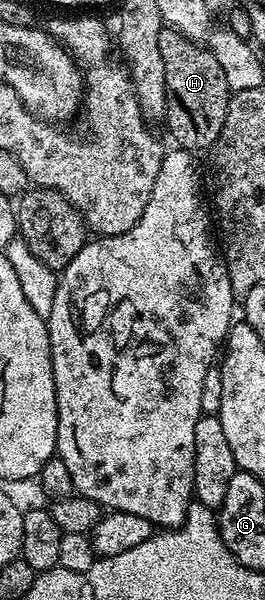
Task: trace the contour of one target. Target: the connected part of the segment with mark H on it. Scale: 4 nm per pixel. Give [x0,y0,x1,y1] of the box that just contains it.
[159,28,228,152]

